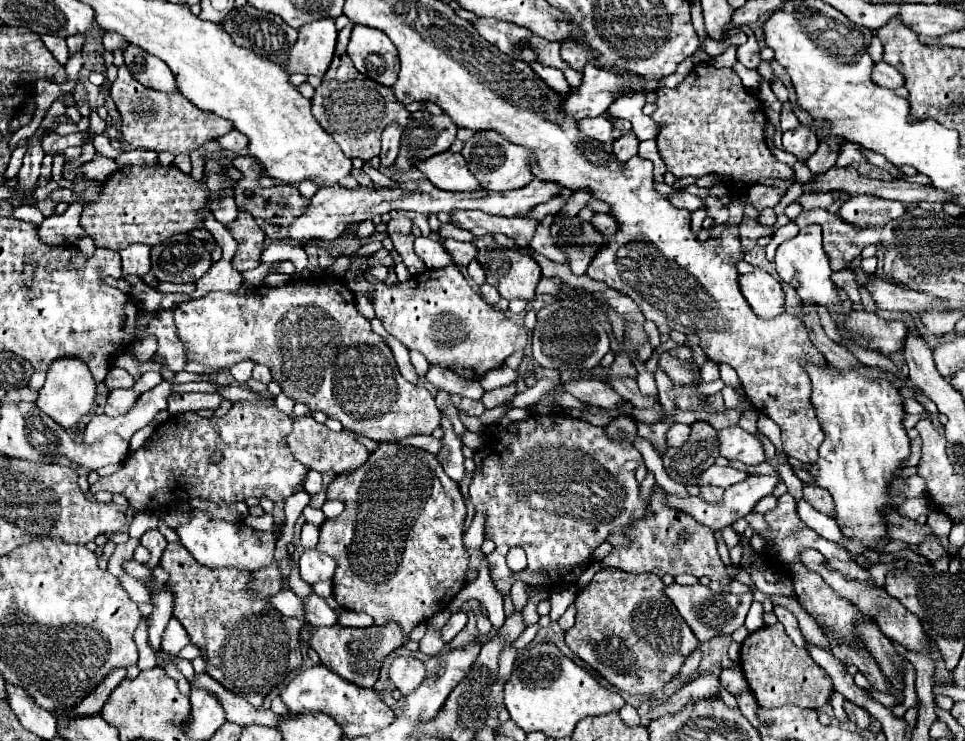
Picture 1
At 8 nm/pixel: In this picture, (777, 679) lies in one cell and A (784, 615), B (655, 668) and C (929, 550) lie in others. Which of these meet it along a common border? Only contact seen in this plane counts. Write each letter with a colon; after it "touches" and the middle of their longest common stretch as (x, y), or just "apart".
A: touches (789, 637)
B: apart
C: apart

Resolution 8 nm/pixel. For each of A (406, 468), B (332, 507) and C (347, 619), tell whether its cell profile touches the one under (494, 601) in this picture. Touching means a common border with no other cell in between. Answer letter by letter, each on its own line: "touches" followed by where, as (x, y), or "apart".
A: touches (455, 595)
B: apart
C: apart

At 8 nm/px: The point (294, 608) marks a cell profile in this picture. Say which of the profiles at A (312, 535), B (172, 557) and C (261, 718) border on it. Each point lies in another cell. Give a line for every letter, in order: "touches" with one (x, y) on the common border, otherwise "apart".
A: apart
B: touches (280, 611)
C: apart

